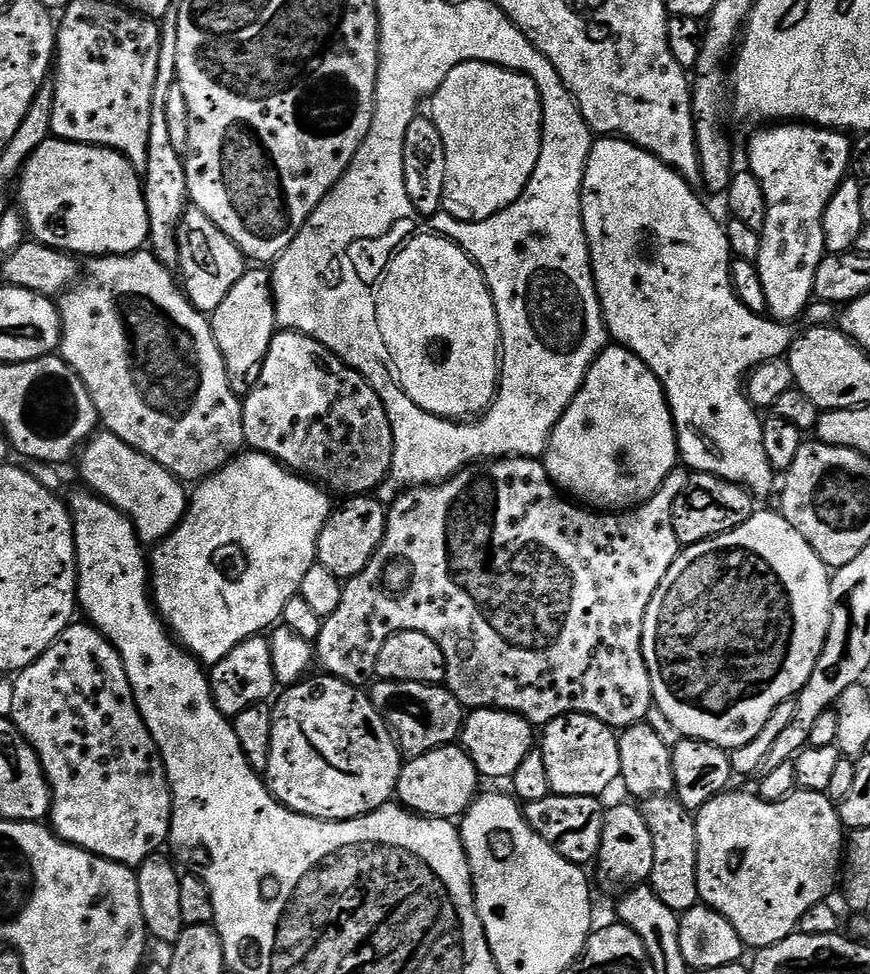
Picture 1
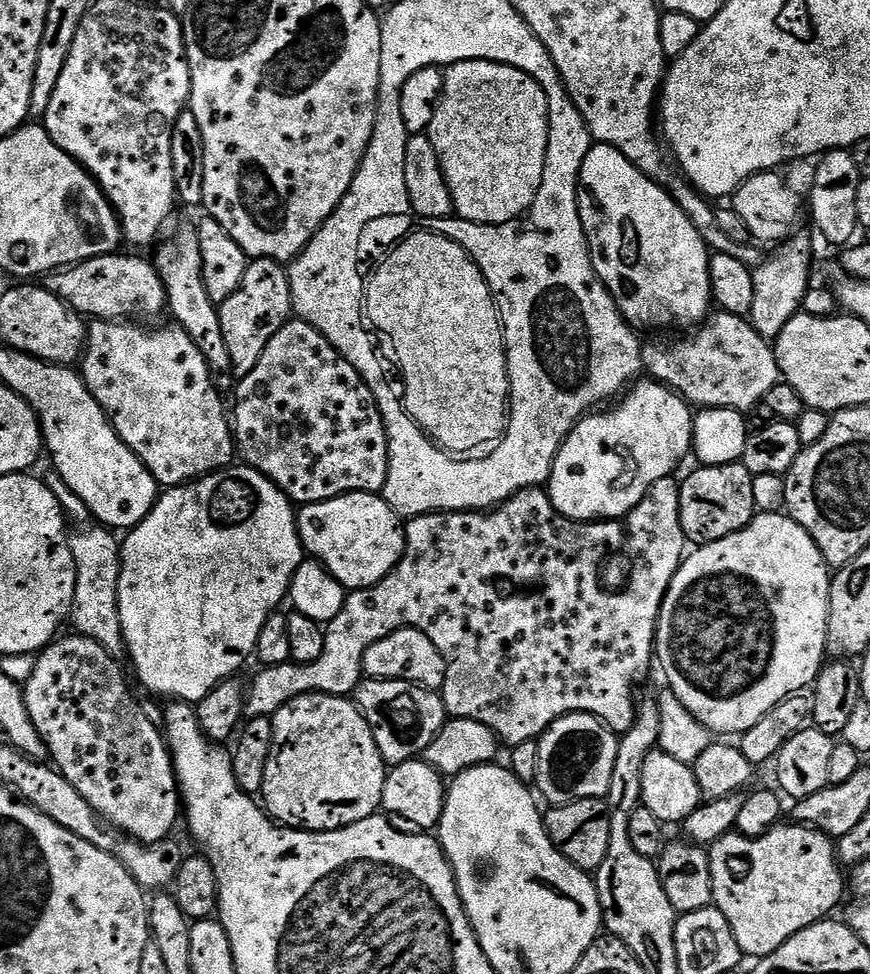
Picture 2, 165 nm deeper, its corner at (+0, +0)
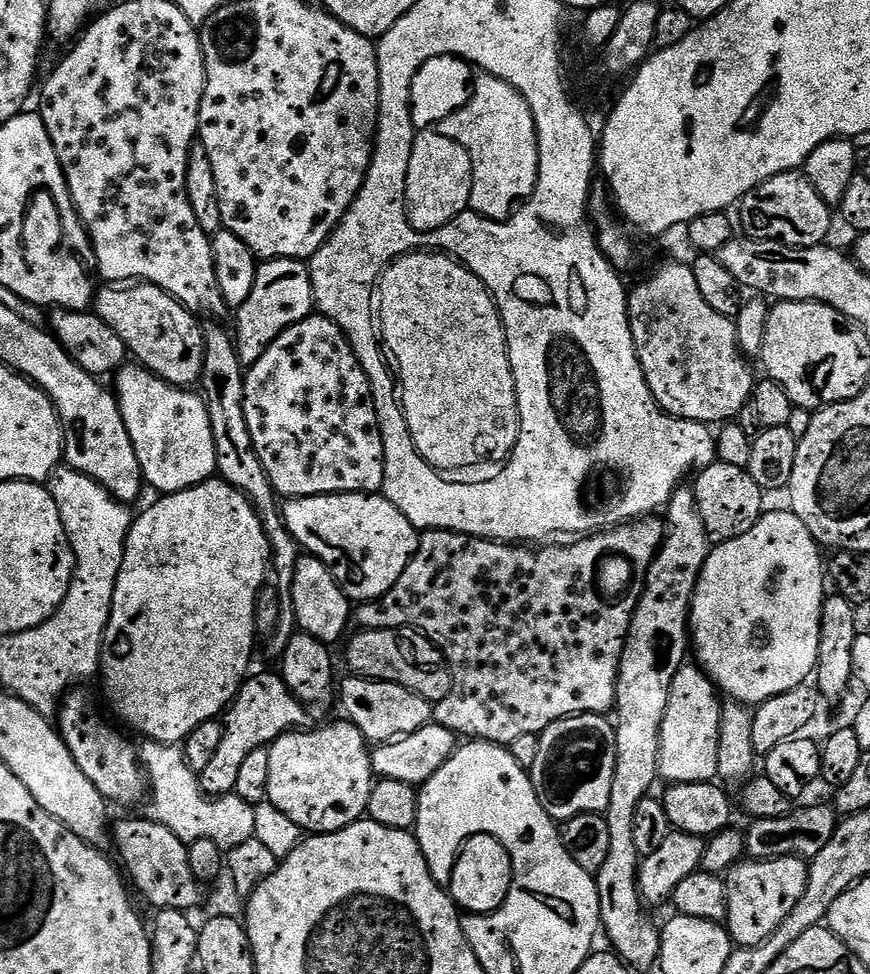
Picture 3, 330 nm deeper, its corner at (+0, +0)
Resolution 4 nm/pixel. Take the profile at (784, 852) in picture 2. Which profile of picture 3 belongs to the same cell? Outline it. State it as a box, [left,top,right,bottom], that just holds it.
[726,856,808,947]

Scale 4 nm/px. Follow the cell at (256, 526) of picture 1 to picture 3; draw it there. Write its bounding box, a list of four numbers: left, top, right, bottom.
[99,478,272,744]

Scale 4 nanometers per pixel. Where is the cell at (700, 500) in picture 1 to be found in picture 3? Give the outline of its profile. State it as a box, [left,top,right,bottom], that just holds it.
[694,462,765,542]

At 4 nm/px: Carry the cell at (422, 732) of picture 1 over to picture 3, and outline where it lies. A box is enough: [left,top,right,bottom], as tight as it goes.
[338,674,433,745]

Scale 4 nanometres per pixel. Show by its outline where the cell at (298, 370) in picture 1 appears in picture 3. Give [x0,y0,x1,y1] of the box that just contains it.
[244,314,384,498]

